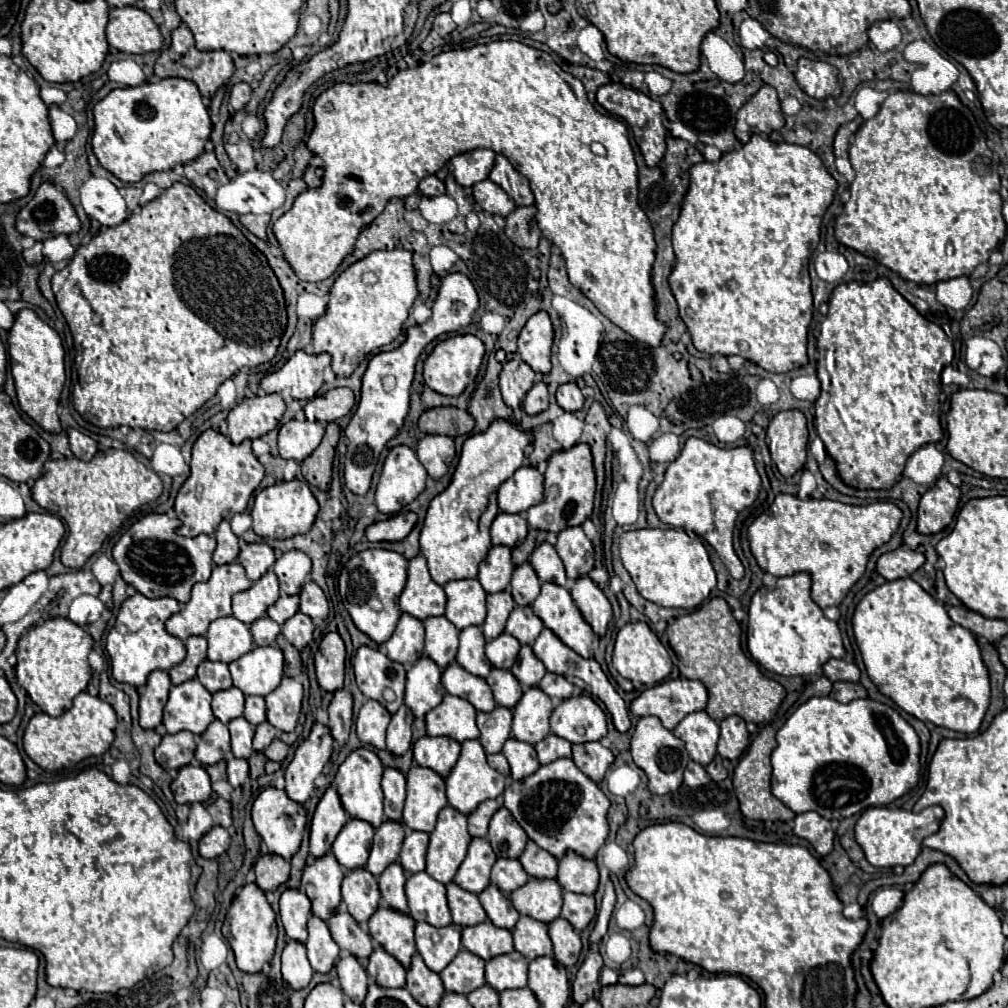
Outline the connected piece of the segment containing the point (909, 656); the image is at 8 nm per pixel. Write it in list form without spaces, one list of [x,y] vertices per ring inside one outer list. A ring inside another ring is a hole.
[[[901,578],[885,582],[865,594],[853,614],[853,632],[867,674],[881,694],[889,696],[899,708],[923,722],[963,734],[973,734],[979,730],[989,706],[989,674],[981,660],[977,640],[969,630],[955,624],[947,616],[943,604],[929,596],[915,580]]]

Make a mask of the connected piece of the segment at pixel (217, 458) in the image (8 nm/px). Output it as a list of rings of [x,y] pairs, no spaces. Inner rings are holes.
[[[209,428],[193,444],[191,474],[183,482],[175,498],[175,514],[181,520],[181,526],[175,530],[181,536],[213,534],[221,520],[229,520],[233,514],[243,512],[253,490],[263,480],[263,466],[251,452],[251,440],[233,444],[221,432]]]

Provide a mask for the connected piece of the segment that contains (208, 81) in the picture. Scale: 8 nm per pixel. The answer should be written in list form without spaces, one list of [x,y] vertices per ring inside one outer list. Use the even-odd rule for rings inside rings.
[[[181,22],[179,28],[175,28],[171,32],[171,46],[165,52],[161,52],[161,56],[155,62],[155,74],[159,78],[177,76],[177,78],[191,80],[191,82],[195,82],[199,86],[199,92],[205,98],[211,98],[217,92],[217,88],[223,86],[231,78],[233,70],[235,70],[233,60],[231,60],[231,56],[225,50],[209,50],[209,52],[197,50],[193,34],[183,22]]]

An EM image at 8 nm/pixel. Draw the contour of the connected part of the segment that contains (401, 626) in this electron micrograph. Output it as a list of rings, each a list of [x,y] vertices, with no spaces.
[[[401,614],[393,636],[385,642],[387,656],[403,666],[411,666],[423,654],[423,622],[411,614]]]

